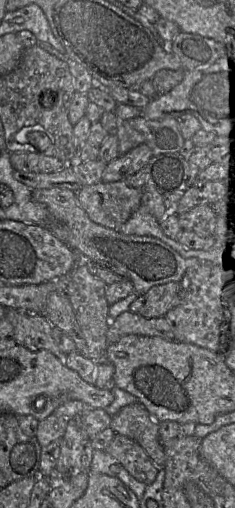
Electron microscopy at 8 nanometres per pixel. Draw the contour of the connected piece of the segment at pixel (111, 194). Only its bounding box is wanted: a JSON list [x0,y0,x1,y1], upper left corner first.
[75,180,142,230]

